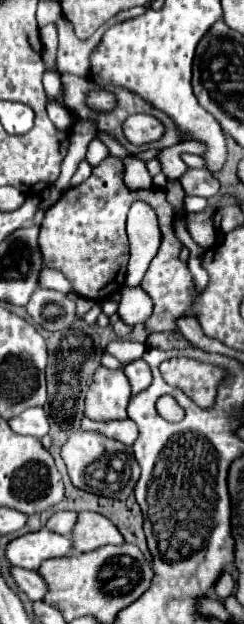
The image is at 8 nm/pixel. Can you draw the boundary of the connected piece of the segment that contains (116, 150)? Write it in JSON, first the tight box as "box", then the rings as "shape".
{"box":[98,134,128,158],"shape":[[[98,134],[98,138],[102,138],[102,142],[106,142],[106,146],[110,148],[110,154],[112,154],[112,156],[116,156],[116,158],[128,156],[128,152],[126,152],[112,136],[108,136],[108,134]]]}

